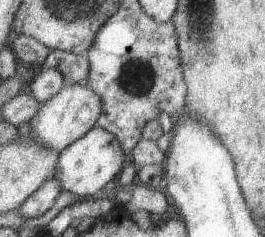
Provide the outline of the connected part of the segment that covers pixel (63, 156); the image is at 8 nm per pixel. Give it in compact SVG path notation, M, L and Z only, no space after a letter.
M94 126L82 138L72 142L60 152L52 177L59 182L62 191L68 190L80 199L93 198L101 195L104 186L118 176L121 168L127 164L127 160L113 134Z

